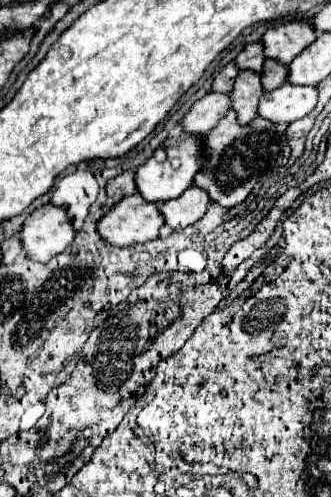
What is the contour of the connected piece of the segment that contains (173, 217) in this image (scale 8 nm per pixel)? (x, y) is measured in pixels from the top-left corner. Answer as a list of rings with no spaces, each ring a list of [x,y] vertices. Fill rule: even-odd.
[[[189,187],[181,197],[161,203],[159,209],[165,217],[165,223],[179,231],[179,229],[199,221],[205,215],[209,203],[211,203],[211,199],[201,187]]]

